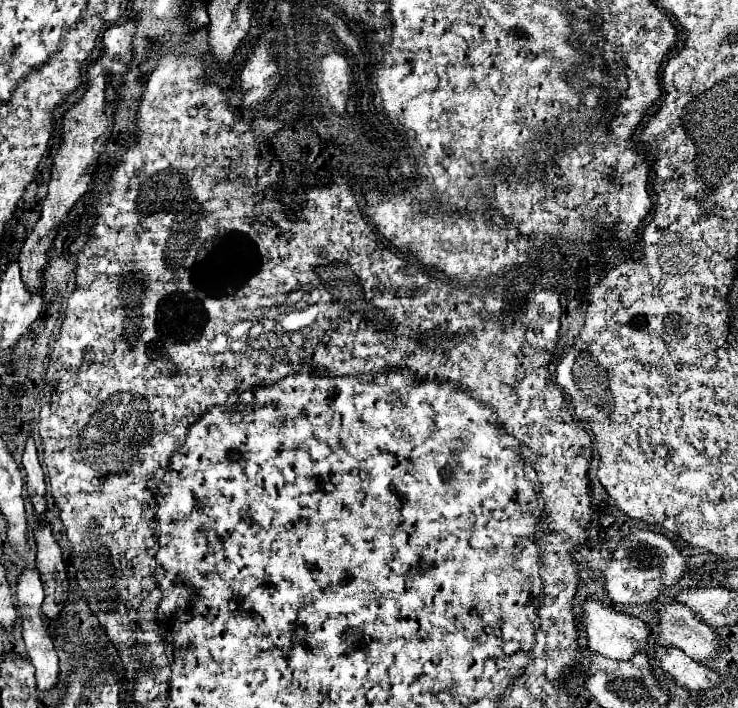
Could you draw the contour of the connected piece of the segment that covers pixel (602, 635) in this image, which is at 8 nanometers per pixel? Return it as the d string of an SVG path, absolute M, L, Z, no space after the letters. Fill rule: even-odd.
M589 597L581 603L581 619L585 625L587 643L589 643L591 651L597 651L611 659L629 659L635 653L645 649L649 627L641 619L625 615L625 613L613 609L611 605L603 605L601 601L597 601L593 597Z

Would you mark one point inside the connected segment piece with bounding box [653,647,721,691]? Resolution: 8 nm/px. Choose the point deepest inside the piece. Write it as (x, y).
(683, 670)

